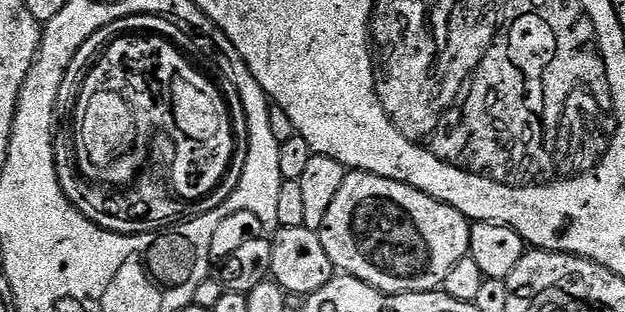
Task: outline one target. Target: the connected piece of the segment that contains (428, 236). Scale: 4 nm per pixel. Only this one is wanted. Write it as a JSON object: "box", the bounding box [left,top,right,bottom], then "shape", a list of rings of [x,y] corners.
{"box":[321,171,471,294],"shape":[[[350,171],[345,177],[342,188],[339,190],[335,202],[331,202],[331,210],[327,210],[327,218],[323,218],[321,227],[321,241],[323,250],[327,250],[327,258],[331,258],[334,269],[338,273],[346,276],[353,276],[356,280],[362,280],[364,284],[369,284],[372,288],[378,288],[380,292],[396,294],[398,292],[435,292],[444,285],[447,274],[459,262],[459,258],[469,255],[469,230],[471,222],[459,210],[407,186],[403,182],[388,180],[382,176],[376,176],[370,172]]]}

